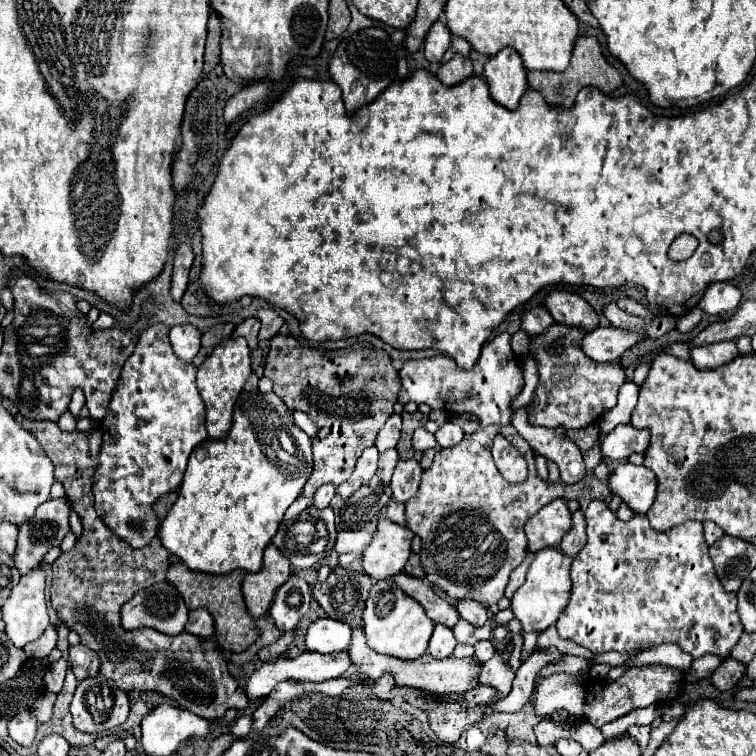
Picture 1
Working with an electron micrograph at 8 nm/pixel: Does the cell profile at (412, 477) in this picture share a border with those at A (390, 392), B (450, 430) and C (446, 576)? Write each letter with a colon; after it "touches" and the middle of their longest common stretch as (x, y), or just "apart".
A: apart
B: apart
C: touches (418, 488)

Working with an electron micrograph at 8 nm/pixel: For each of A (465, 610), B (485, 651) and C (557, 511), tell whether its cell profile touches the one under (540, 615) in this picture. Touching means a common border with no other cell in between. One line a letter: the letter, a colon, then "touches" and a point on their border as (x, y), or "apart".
A: apart
B: apart
C: touches (546, 547)

